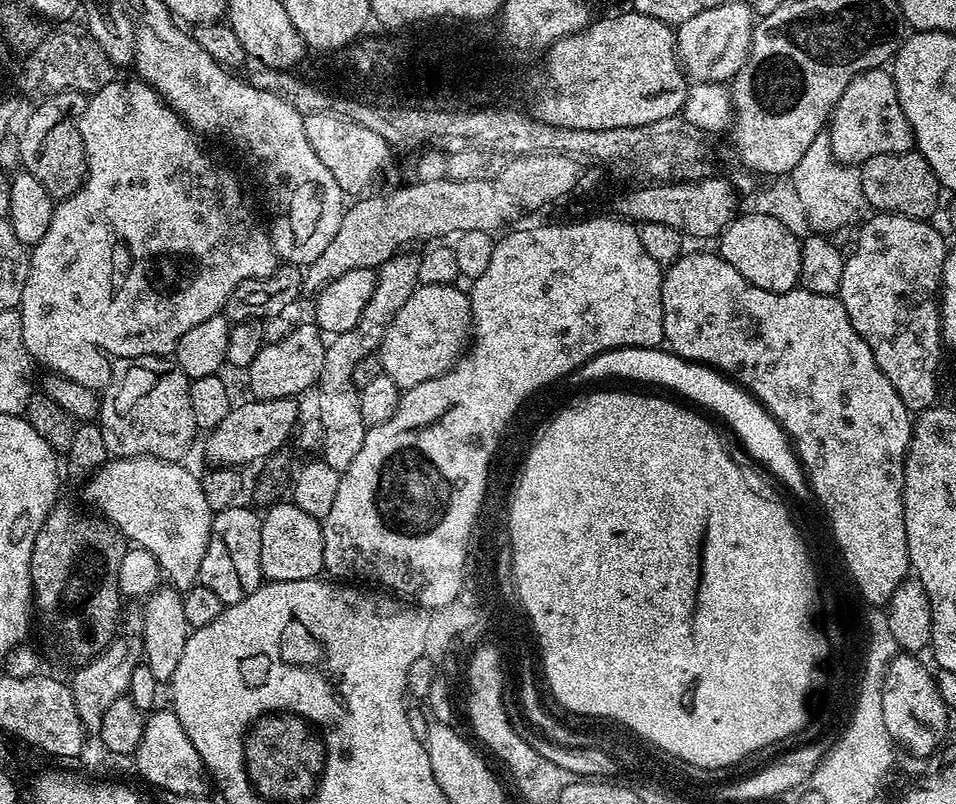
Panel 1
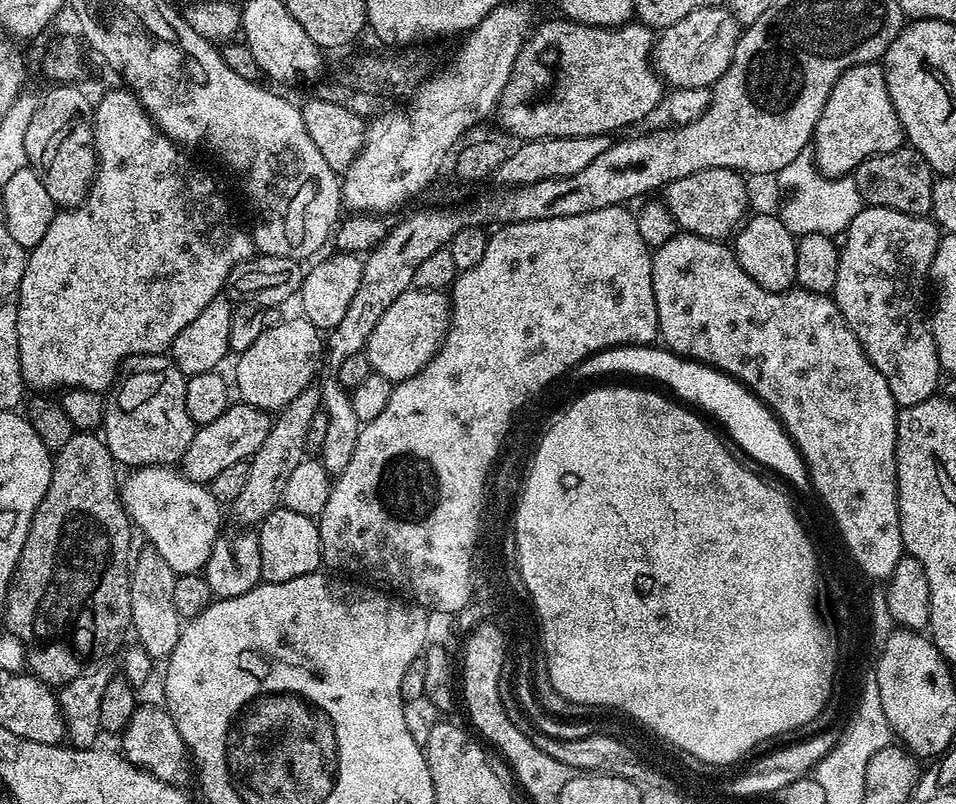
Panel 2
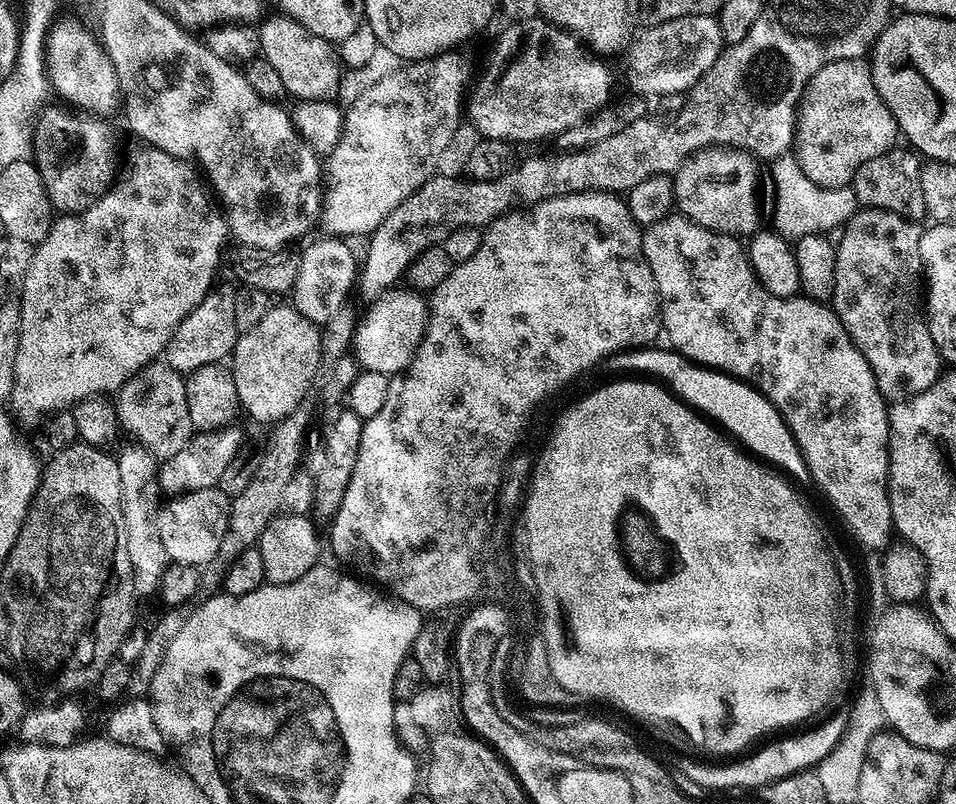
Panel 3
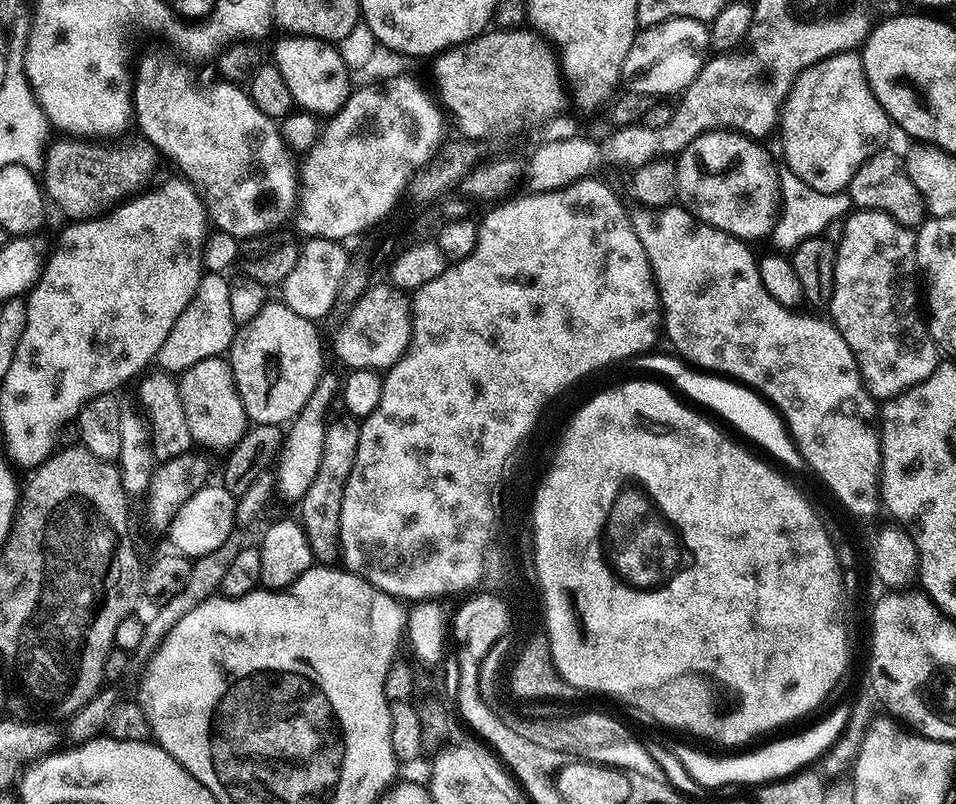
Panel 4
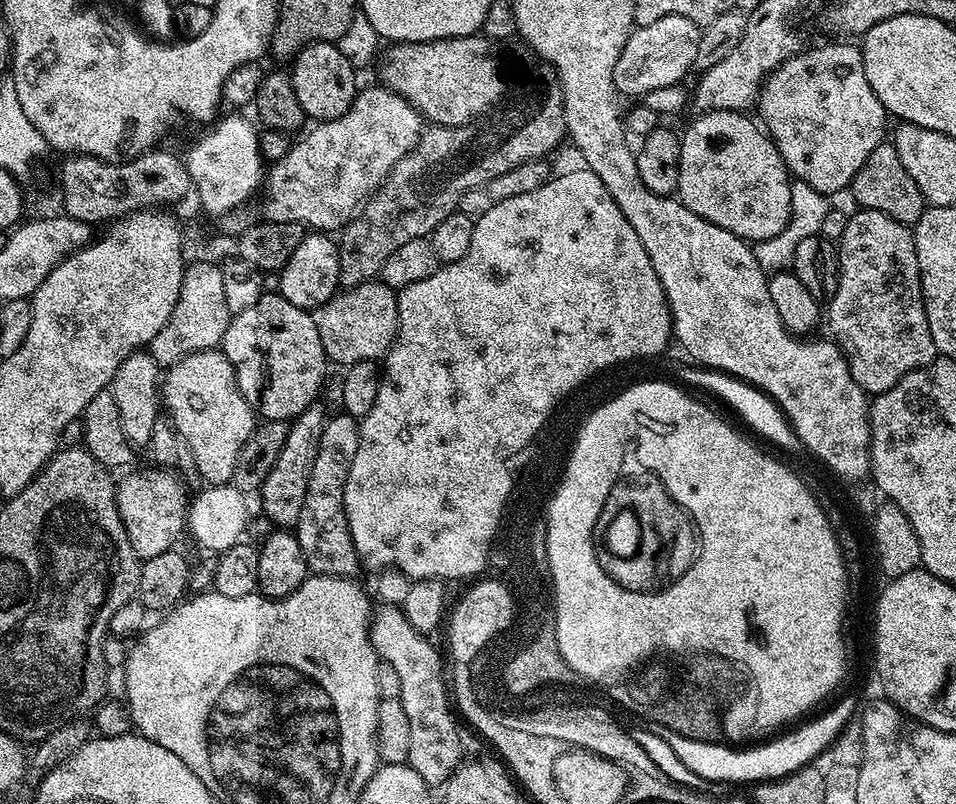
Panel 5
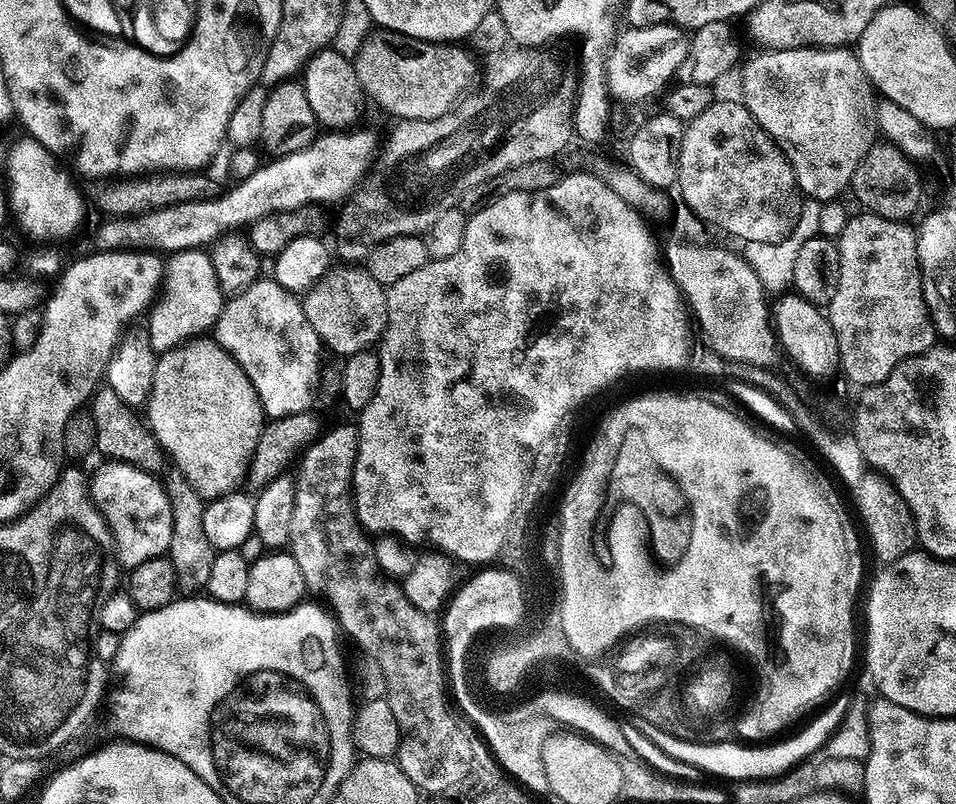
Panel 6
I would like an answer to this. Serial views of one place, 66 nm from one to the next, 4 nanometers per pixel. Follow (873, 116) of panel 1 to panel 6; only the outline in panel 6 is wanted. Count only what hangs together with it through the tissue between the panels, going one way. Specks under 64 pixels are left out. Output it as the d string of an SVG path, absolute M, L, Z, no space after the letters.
M848 46L778 48L758 54L740 72L742 103L780 147L794 170L797 189L807 199L823 202L843 197L862 154L874 142L869 89L860 59Z

